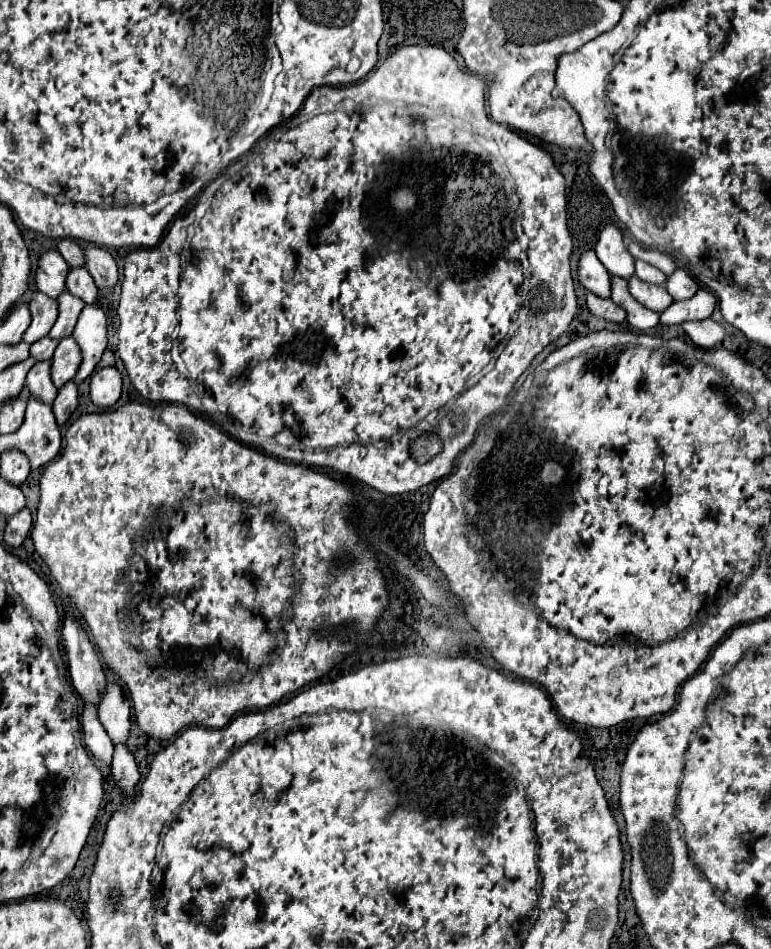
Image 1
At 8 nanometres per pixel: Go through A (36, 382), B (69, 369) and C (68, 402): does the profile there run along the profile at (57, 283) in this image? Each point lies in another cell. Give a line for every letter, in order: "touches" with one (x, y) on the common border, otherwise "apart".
A: apart
B: apart
C: apart

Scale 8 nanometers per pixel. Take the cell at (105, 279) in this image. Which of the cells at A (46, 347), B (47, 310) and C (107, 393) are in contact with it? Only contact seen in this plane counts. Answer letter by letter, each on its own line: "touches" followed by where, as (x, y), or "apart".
A: apart
B: apart
C: apart

